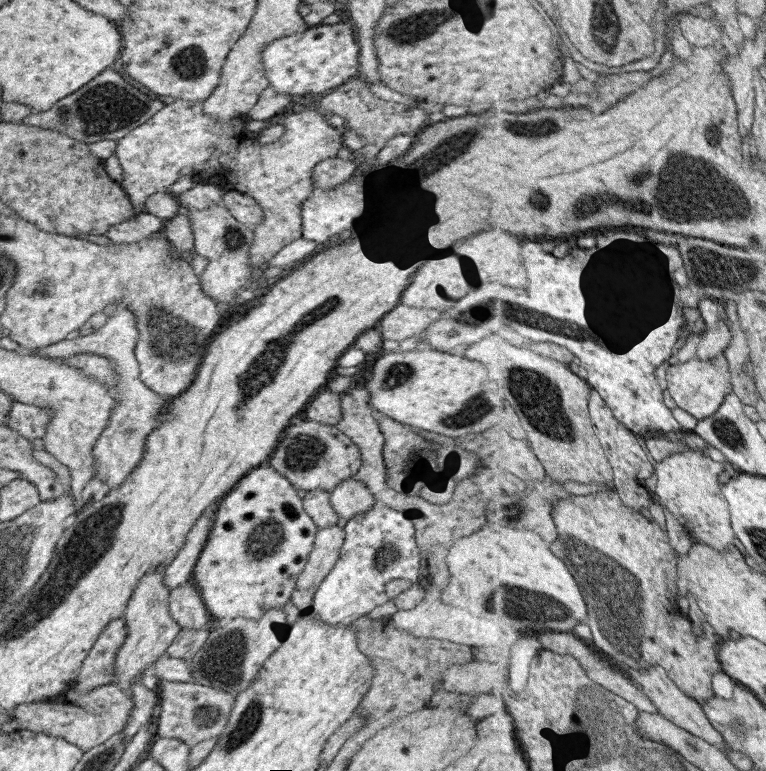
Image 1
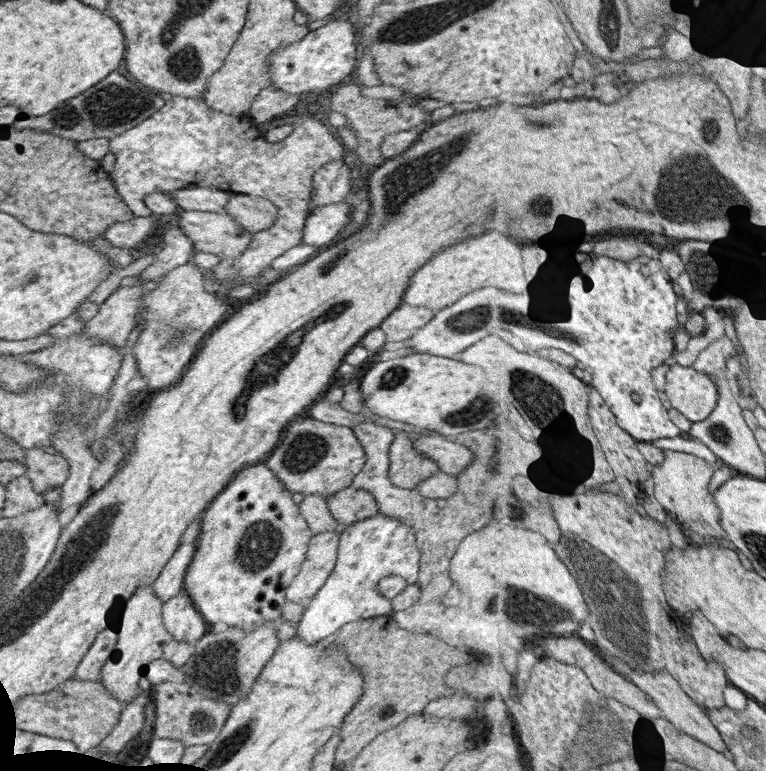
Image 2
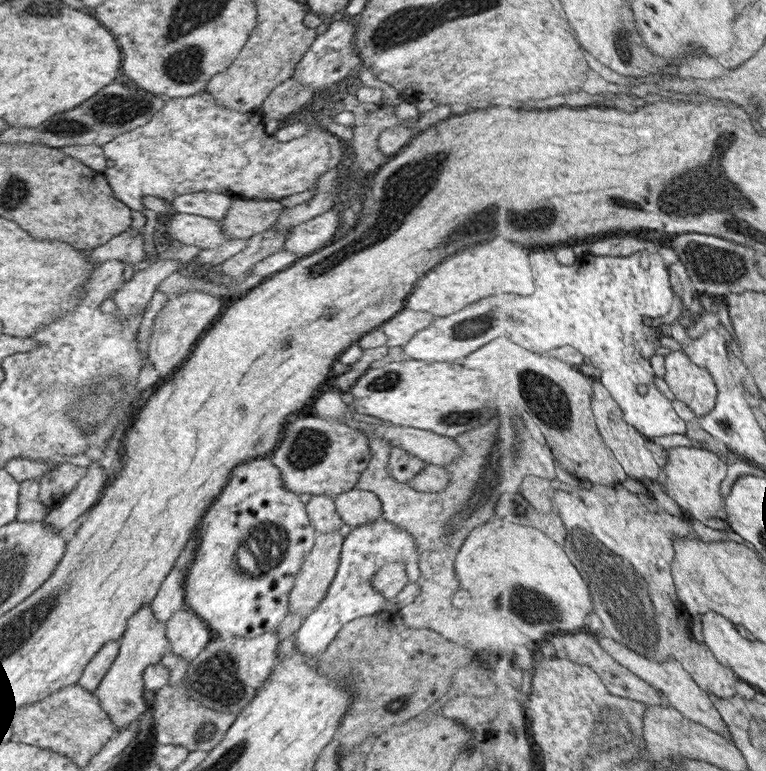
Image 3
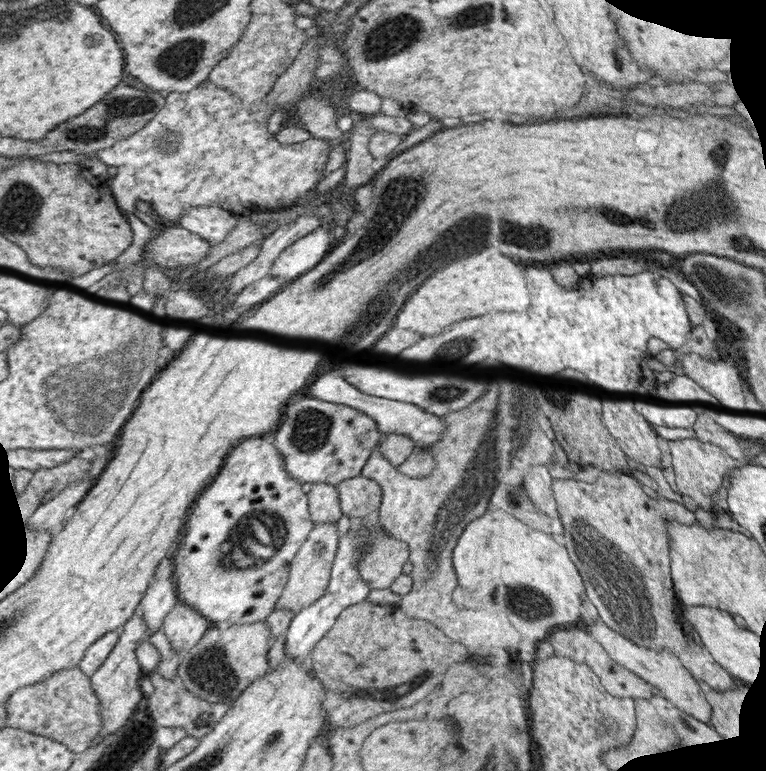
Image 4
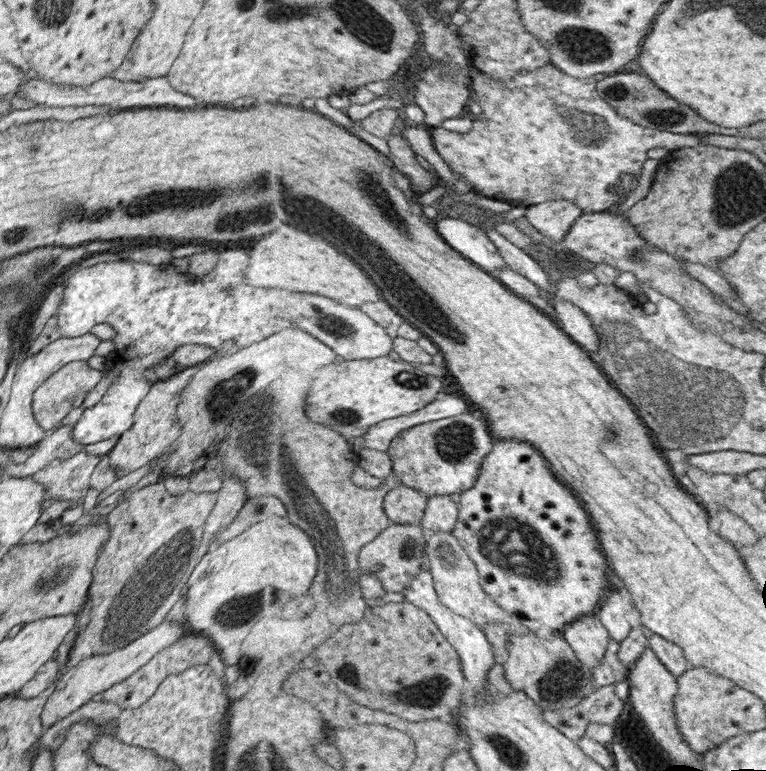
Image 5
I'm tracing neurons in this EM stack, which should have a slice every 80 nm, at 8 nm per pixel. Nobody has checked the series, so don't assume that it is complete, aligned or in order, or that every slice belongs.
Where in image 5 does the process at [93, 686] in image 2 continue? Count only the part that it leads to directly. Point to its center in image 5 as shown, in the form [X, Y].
[708, 709]

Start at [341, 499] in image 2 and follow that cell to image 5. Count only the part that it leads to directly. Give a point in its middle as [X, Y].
[403, 505]

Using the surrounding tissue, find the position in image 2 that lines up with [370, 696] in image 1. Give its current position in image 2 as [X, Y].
[366, 702]

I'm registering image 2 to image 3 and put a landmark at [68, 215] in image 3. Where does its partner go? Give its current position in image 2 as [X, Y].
[65, 212]

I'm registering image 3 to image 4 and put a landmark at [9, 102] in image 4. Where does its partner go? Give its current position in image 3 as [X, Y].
[7, 99]

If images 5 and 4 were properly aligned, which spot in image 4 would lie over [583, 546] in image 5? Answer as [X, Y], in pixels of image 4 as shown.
[185, 544]

